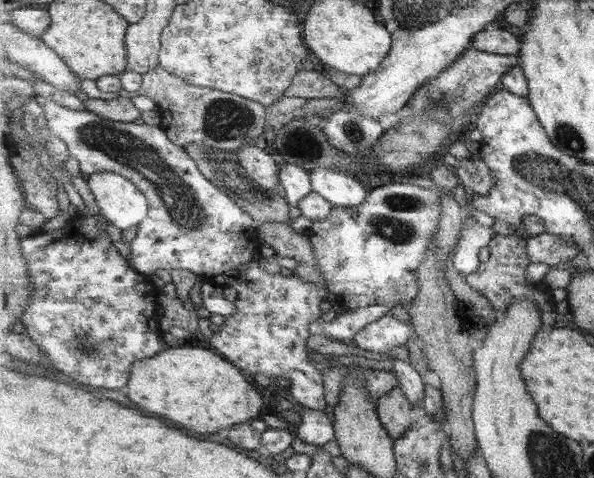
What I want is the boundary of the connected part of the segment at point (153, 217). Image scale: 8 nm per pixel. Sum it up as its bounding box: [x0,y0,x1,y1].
[34,96,329,410]

